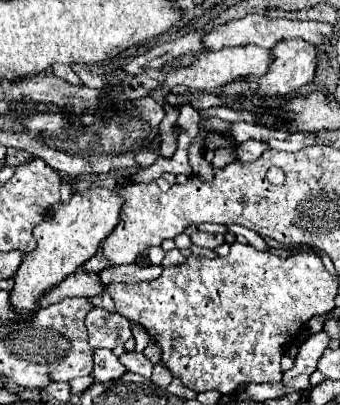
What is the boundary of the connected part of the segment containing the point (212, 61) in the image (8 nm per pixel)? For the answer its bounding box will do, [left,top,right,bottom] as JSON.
[161,46,271,92]

